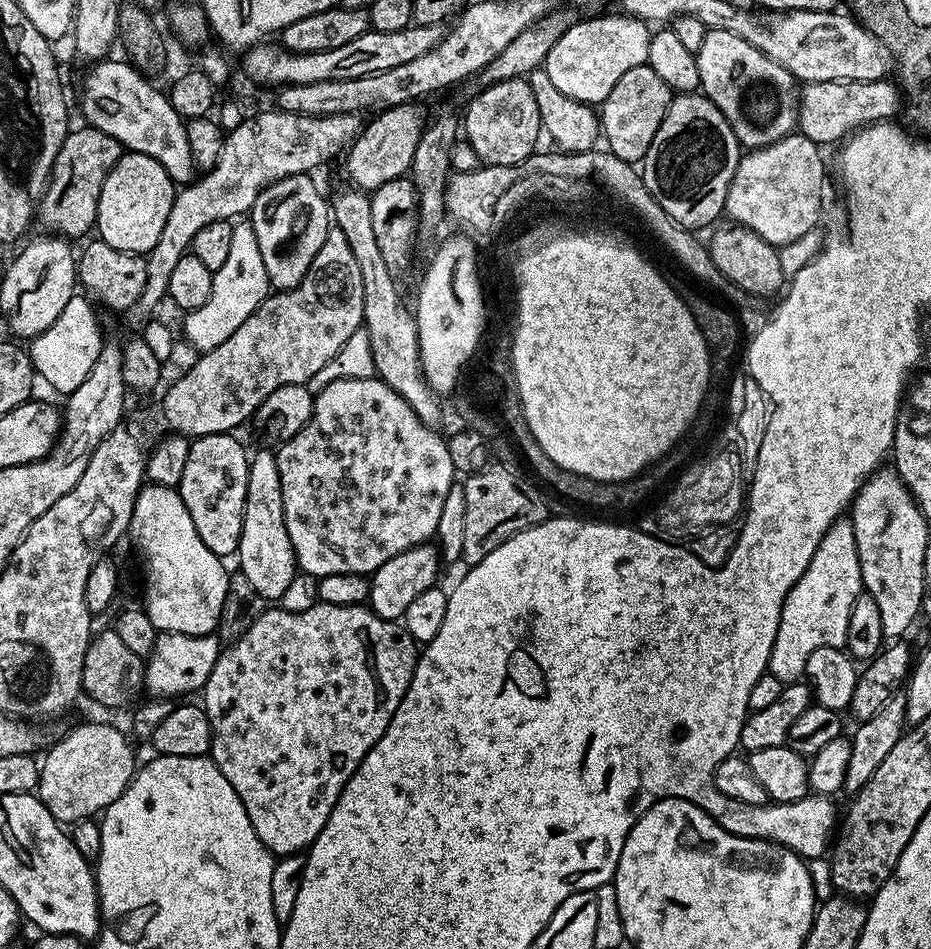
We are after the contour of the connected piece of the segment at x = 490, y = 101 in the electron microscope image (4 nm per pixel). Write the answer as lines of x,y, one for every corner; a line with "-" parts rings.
515,77
493,82
481,90
482,92
476,95
467,106
464,120
462,116
462,132
465,140
467,140
483,165
510,166
522,163
530,155
529,151
527,149
516,149
524,140
529,140
532,144
536,143
541,132
541,129
536,127
540,124
540,111
538,110
537,98
534,96
531,81
525,77

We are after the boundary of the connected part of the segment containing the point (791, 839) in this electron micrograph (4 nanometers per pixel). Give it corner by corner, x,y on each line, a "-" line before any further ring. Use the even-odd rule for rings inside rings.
720,792
720,804
716,804
716,812
712,819
721,824
729,837
741,836
744,840
773,840
789,852
797,852
805,861
813,862
820,855
829,851
834,840
834,833
838,828
836,808
827,796
809,794
800,800
789,804
769,802
767,804
751,804
738,802
734,798
726,798

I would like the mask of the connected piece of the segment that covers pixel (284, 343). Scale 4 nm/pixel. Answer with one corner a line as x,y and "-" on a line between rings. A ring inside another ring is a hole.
329,227
322,250
314,254
314,262
310,262
310,270
306,270
299,286
291,292
268,295
230,338
197,357
194,366
173,382
162,400
162,418
167,431
192,440
212,433
231,433
242,422
250,420
276,388
307,385
346,344
347,338
364,324
362,305
362,273
350,251
350,242
346,242
342,230

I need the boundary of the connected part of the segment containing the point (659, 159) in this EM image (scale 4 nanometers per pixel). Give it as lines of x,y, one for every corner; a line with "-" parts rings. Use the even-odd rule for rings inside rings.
676,94
662,118
662,126
658,126
658,134
654,134
654,142
650,142
650,150
644,156
642,177
650,194
661,204
662,210
675,225
699,230
707,224
715,225
724,204
729,203
730,182
740,164
741,155
742,149
730,122
726,122
722,110
718,110
713,100
703,94

